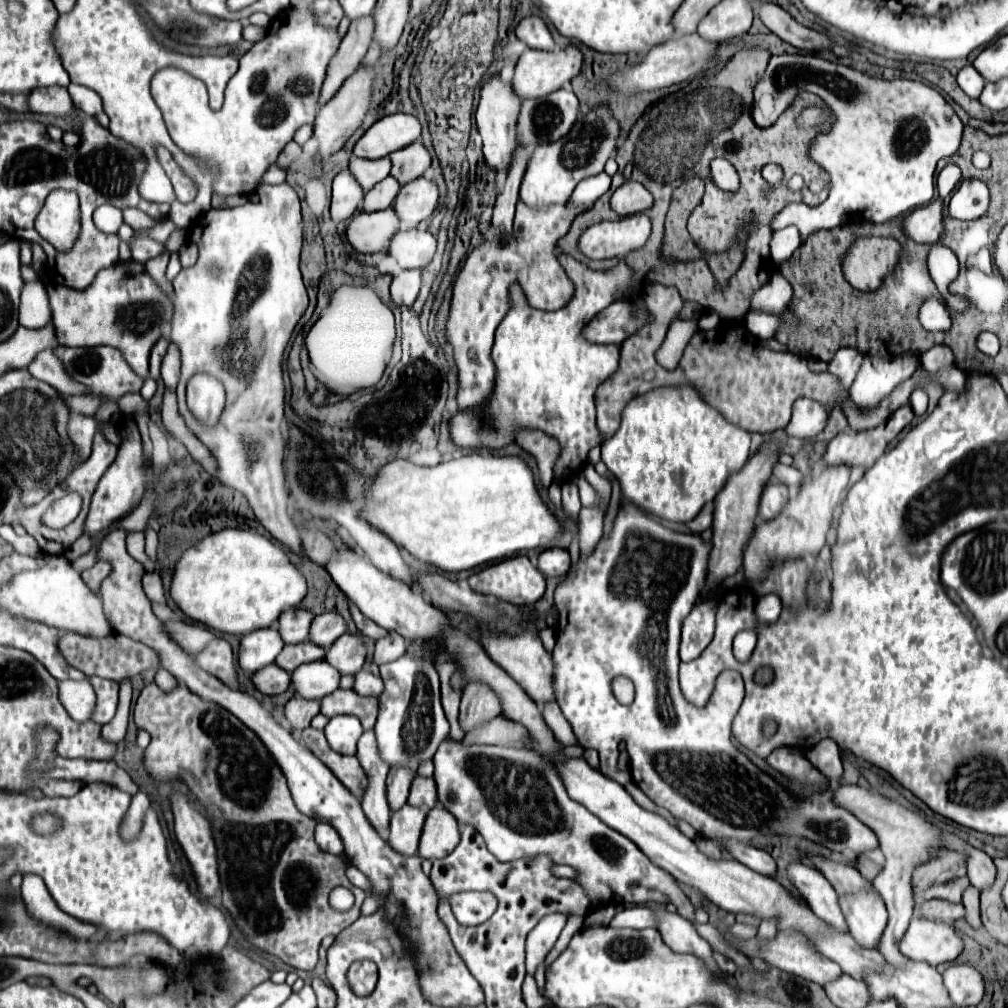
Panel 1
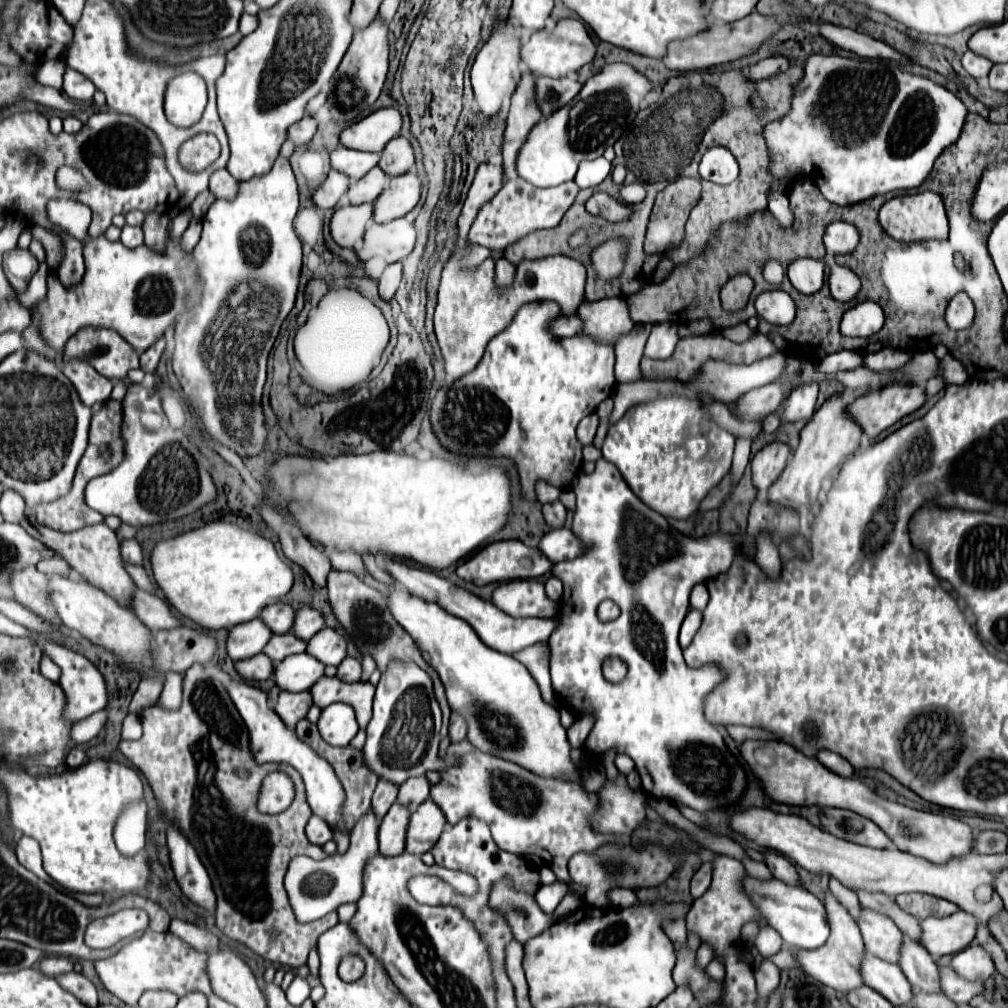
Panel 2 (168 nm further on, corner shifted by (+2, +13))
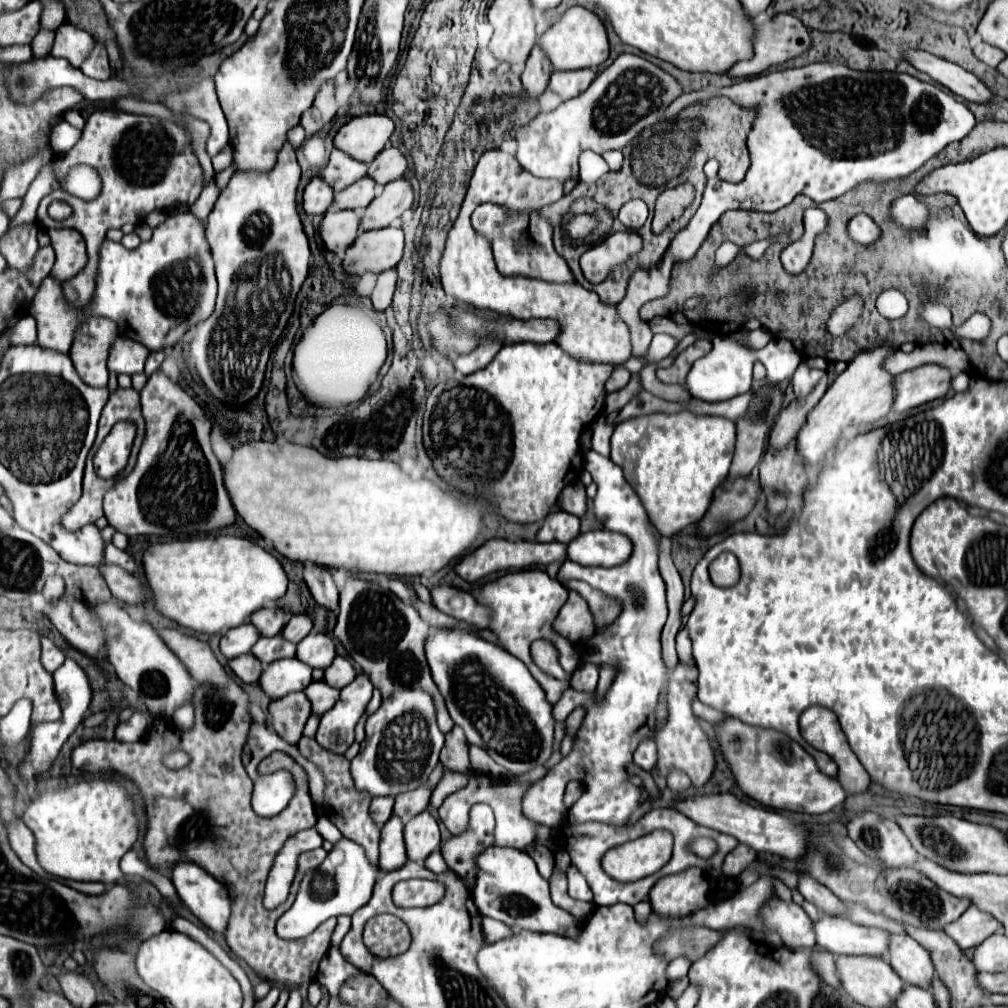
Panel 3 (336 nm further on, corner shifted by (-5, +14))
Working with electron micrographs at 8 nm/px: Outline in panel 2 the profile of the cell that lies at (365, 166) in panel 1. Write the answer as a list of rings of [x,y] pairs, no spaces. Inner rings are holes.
[[[336,147],[330,153],[332,167],[346,173],[350,179],[362,179],[372,167],[378,165],[380,153],[364,153],[364,151],[354,151],[348,147]]]

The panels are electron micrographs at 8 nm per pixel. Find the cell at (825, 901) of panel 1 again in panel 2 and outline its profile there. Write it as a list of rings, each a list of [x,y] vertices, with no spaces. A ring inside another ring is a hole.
[[[826,891],[824,907],[826,907],[826,913],[830,915],[830,927],[832,927],[830,939],[826,941],[826,945],[818,947],[818,949],[812,949],[812,951],[794,949],[794,957],[796,957],[796,961],[798,961],[798,965],[804,973],[810,973],[810,977],[814,977],[816,981],[822,981],[826,987],[832,987],[836,991],[846,993],[848,989],[856,989],[856,987],[862,985],[860,961],[862,961],[862,955],[864,955],[864,943],[862,943],[858,925],[854,923],[852,915],[830,891]]]

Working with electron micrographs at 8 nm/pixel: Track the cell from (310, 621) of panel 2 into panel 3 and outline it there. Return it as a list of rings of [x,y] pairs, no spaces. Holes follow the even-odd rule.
[[[297,614],[297,616],[289,618],[289,622],[285,624],[281,636],[285,640],[293,640],[293,644],[297,644],[297,642],[301,642],[311,632],[311,628],[313,628],[311,618],[305,616],[305,614]]]

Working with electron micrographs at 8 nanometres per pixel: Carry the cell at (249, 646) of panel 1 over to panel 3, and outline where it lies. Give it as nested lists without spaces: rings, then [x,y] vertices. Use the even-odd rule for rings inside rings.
[[[241,624],[237,628],[231,628],[227,630],[223,636],[221,636],[221,642],[219,642],[219,650],[221,654],[231,660],[235,656],[241,656],[241,654],[247,654],[251,650],[251,646],[259,640],[259,632],[253,624]]]

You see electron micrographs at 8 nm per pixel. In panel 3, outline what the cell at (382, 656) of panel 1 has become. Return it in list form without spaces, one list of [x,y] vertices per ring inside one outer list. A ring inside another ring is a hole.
[[[359,674],[351,684],[341,688],[341,696],[335,706],[323,714],[317,728],[317,742],[335,754],[343,754],[353,744],[353,728],[363,716],[367,702],[371,700],[373,684],[367,674]]]

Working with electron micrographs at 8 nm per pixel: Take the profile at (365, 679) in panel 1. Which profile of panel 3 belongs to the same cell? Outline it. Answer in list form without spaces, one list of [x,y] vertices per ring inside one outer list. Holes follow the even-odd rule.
[[[337,656],[337,658],[333,660],[333,664],[325,670],[323,682],[327,682],[329,686],[341,690],[341,688],[347,686],[349,682],[353,682],[353,678],[355,678],[355,670],[353,670],[351,662],[349,662],[347,658]]]

